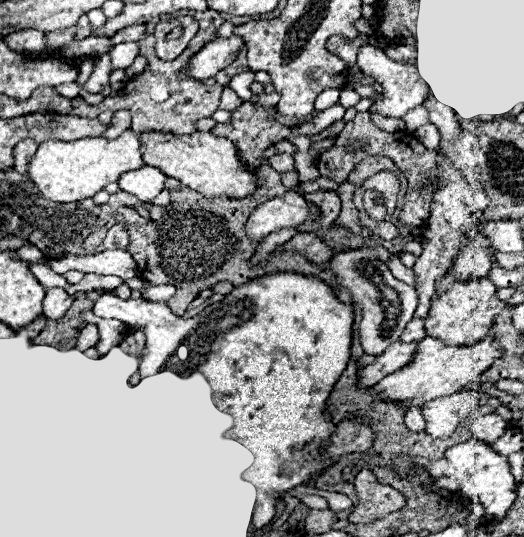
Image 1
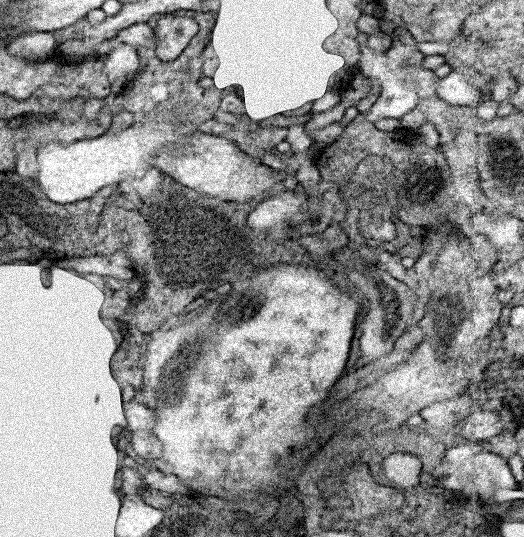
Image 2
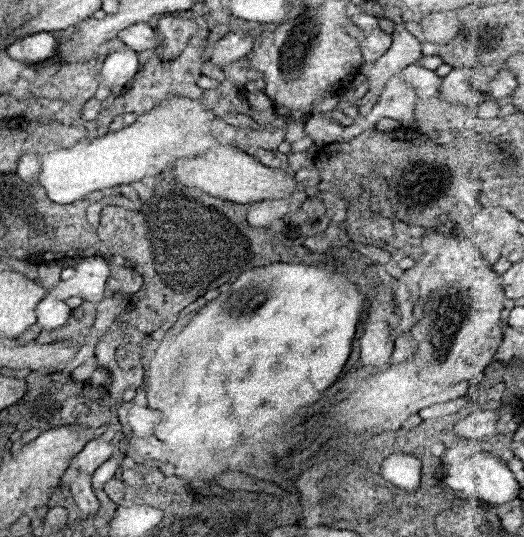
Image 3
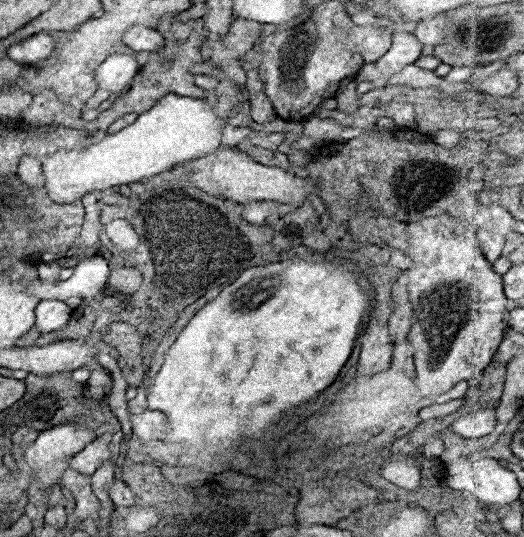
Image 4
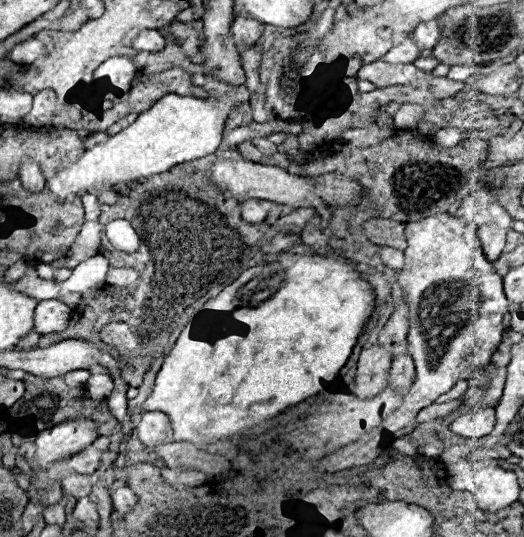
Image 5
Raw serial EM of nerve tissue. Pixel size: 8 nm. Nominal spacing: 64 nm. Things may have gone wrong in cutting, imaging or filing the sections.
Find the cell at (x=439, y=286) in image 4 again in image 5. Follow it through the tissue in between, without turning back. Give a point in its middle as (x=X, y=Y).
(x=456, y=304)

